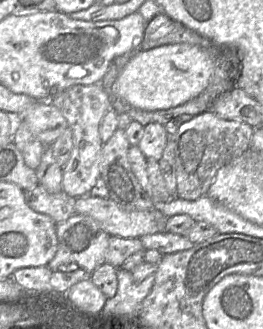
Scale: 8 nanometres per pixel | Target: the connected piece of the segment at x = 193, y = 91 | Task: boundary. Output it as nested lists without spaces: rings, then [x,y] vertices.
[[[177,43],[140,51],[119,73],[113,92],[132,106],[146,110],[169,109],[199,95],[214,71],[211,53],[197,45]]]

